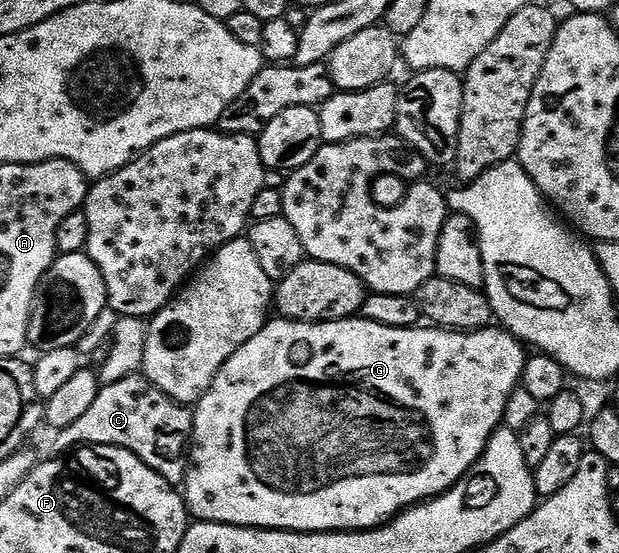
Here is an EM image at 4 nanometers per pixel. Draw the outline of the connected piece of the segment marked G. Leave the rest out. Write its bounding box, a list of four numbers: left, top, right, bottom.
[185,318,529,532]

